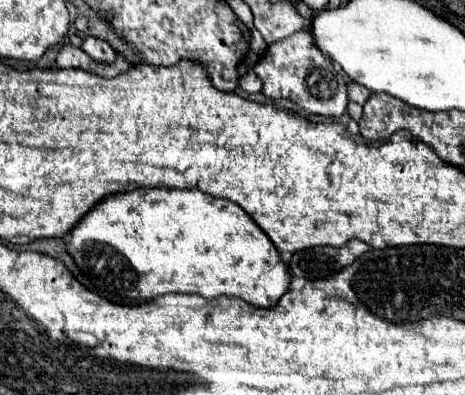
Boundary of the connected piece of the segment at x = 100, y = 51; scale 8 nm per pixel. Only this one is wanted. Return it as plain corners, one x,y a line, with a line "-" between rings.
86,37
82,41
82,49
98,63
114,63
114,59
116,59
116,51
108,43
104,43
102,39
96,39
96,37

